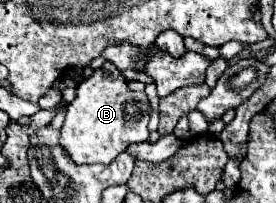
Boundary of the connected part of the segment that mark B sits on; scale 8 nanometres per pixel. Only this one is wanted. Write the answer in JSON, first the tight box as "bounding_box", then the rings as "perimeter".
{"bounding_box":[60,62,150,164],"perimeter":[[[112,62],[94,70],[94,74],[76,88],[76,98],[66,110],[60,146],[76,164],[110,164],[130,144],[144,142],[150,136],[150,102],[146,94],[130,92],[122,72],[112,66]]]}

